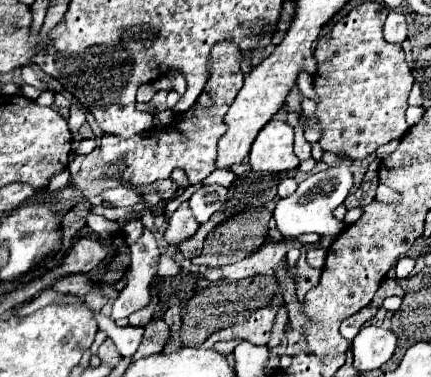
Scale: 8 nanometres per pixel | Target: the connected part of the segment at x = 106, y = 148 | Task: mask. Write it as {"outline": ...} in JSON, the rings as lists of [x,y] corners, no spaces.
{"outline":[[[233,40],[217,42],[211,48],[207,62],[209,78],[195,104],[187,112],[175,112],[173,122],[161,128],[151,128],[145,132],[145,136],[135,134],[125,140],[117,134],[103,134],[97,146],[99,164],[91,168],[91,176],[113,178],[129,186],[145,186],[155,180],[165,180],[175,168],[181,168],[187,174],[189,184],[197,184],[205,176],[209,176],[215,170],[213,162],[217,156],[217,140],[227,130],[223,118],[243,82],[239,62],[241,50]]]}

